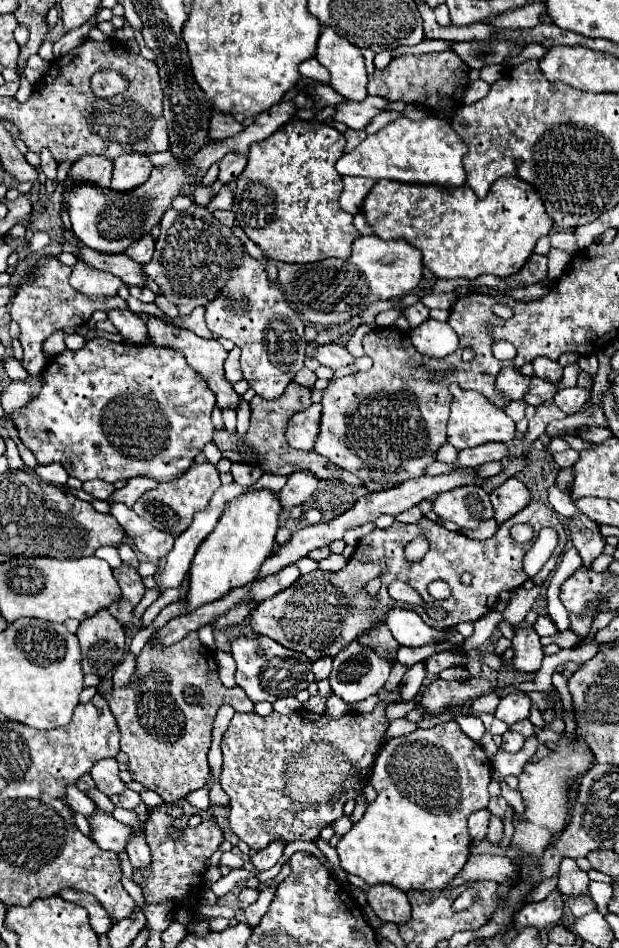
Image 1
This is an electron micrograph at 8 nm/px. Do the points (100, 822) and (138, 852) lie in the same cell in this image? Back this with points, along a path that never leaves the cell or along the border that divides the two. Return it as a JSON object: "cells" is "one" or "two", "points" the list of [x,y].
{"cells":"two","points":[[126,852],[127,843],[132,839],[133,836],[133,829]]}

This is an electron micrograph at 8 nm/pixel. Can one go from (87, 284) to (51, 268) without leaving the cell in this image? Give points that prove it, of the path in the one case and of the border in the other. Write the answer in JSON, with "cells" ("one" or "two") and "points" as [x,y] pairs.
{"cells":"two","points":[[72,268],[69,281],[71,287],[80,294],[87,295],[87,297],[116,297],[118,295]]}

